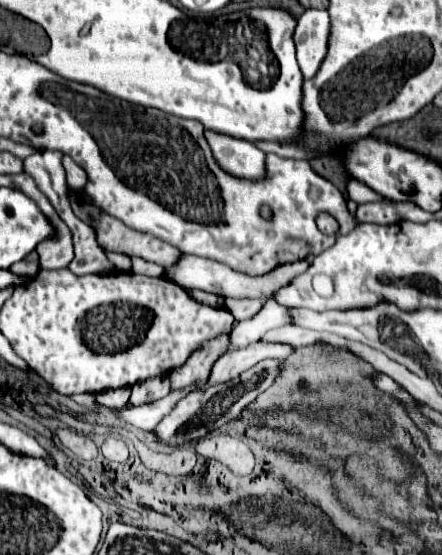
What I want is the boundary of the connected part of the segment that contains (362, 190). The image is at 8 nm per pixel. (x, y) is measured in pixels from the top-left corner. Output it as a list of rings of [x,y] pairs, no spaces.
[[[350,178],[350,180],[348,180],[346,190],[348,190],[348,198],[354,200],[356,204],[368,204],[368,202],[392,202],[392,200],[380,196],[378,192],[374,192],[372,188],[368,188],[364,182],[356,180],[356,178]]]

